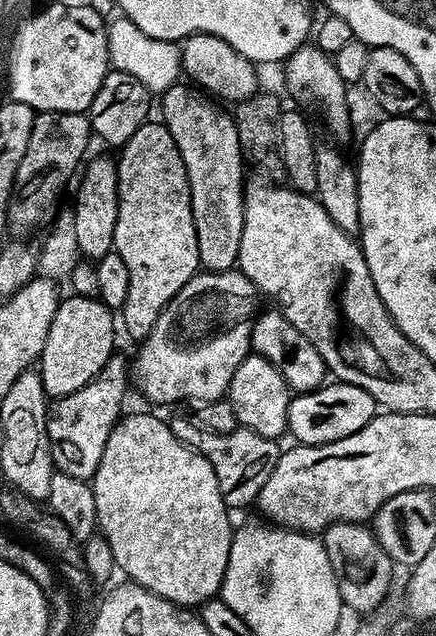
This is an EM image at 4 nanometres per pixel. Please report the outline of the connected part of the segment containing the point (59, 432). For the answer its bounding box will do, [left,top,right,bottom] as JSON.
[48,354,129,480]

